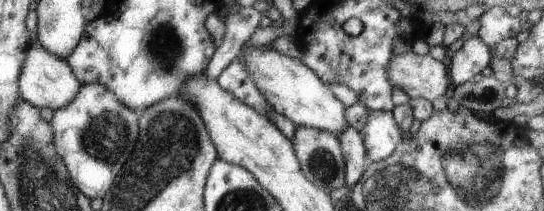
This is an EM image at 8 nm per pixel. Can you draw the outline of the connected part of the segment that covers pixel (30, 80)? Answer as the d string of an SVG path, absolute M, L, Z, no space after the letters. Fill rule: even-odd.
M35 40L34 44L30 44L29 50L26 52L24 70L21 72L21 100L39 109L50 108L50 110L56 111L73 100L80 86L81 82L77 76L74 76L74 72L72 72L72 68L70 68L66 59L50 54Z

